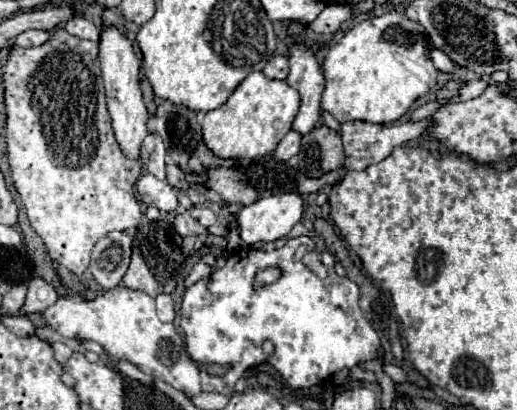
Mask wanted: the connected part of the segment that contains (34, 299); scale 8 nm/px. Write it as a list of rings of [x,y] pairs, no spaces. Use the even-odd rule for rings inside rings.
[[[32,277],[28,281],[28,293],[22,309],[18,315],[30,315],[30,313],[42,313],[46,307],[54,305],[58,299],[58,293],[54,285],[46,283],[42,277]]]

